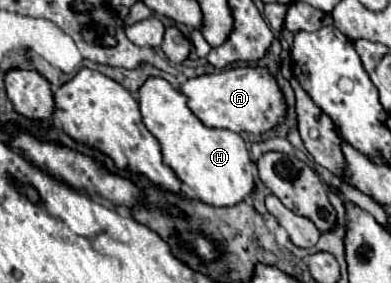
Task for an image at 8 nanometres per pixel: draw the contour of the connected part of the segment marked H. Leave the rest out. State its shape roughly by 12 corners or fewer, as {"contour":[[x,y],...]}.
{"contour":[[161,78],[139,88],[163,162],[209,206],[255,192],[245,140]]}

